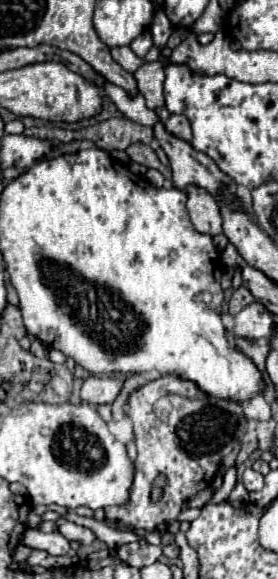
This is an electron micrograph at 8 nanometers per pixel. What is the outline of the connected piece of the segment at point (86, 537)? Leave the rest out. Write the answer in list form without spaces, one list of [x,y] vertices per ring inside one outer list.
[[[66,518],[58,520],[58,528],[60,528],[62,536],[66,536],[68,540],[76,540],[80,544],[92,544],[96,540],[96,536],[94,536],[94,532],[90,528],[84,528],[84,526],[78,526],[74,522],[68,522]]]

